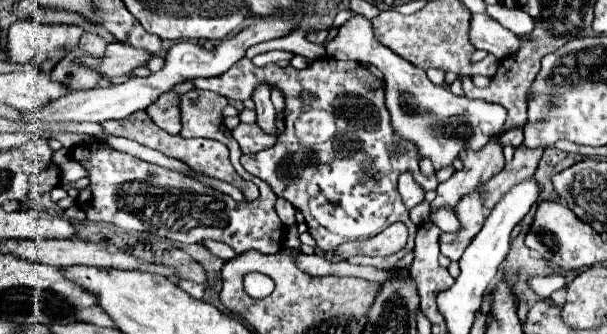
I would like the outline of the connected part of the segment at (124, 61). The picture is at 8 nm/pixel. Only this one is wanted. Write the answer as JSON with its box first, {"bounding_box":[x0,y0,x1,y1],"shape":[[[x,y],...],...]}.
{"bounding_box":[85,42,153,78],"shape":[[[113,42],[107,46],[107,54],[101,62],[85,58],[85,64],[89,66],[99,66],[101,72],[107,78],[119,78],[119,76],[129,76],[137,68],[147,68],[147,62],[153,58],[151,52],[129,48],[125,44]]]}

